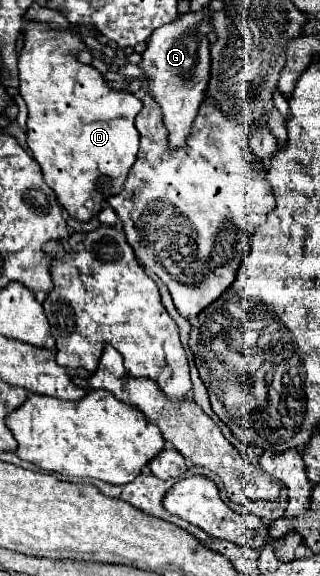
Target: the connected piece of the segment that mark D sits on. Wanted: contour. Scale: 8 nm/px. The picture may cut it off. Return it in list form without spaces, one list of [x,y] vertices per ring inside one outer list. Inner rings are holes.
[[[29,22],[25,28],[25,42],[19,52],[19,94],[29,108],[27,146],[35,162],[41,166],[43,180],[55,192],[59,206],[71,218],[77,222],[89,222],[103,210],[109,196],[123,190],[123,182],[139,150],[135,116],[143,104],[133,94],[107,88],[103,76],[93,66],[77,60],[81,50],[85,50],[85,44],[67,28],[51,30],[49,24]]]

